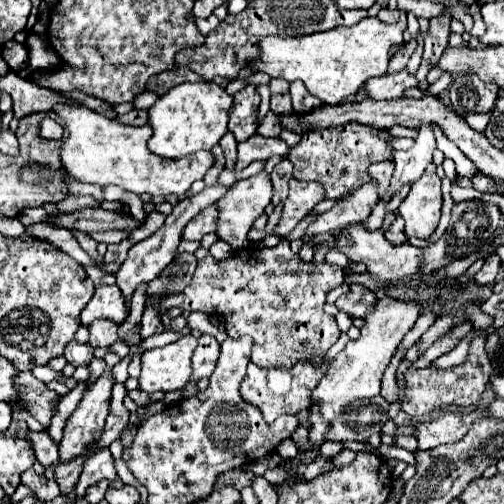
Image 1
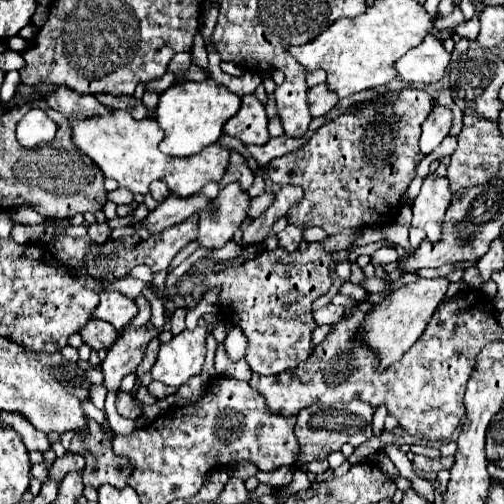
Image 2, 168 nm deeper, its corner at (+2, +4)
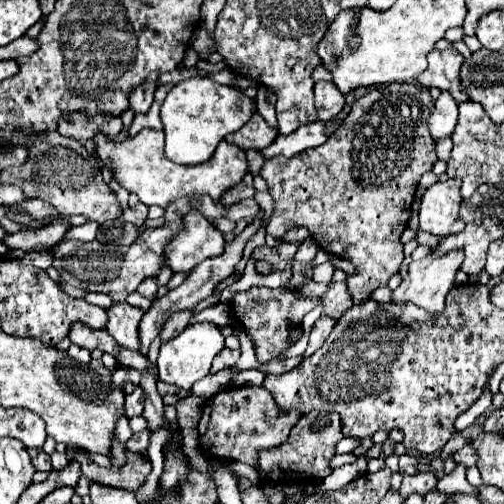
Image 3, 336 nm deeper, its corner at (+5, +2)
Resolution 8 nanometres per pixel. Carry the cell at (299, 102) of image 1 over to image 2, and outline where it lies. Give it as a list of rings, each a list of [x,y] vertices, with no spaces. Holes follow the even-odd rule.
[[[325,83],[321,85],[315,85],[307,91],[307,101],[309,101],[309,113],[313,117],[321,117],[325,115],[329,109],[335,107],[337,103],[337,97],[327,89]]]

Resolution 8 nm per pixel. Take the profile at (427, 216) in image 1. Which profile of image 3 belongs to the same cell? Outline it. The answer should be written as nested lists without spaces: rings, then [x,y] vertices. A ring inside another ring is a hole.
[[[448,179],[446,183],[434,183],[422,197],[420,205],[420,231],[448,237],[464,229],[460,219],[460,179]]]

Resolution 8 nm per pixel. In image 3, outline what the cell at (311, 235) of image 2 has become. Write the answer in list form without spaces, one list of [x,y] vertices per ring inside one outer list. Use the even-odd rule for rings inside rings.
[[[297,227],[289,230],[284,237],[281,238],[282,241],[288,243],[303,242],[310,236],[308,229],[304,227]]]

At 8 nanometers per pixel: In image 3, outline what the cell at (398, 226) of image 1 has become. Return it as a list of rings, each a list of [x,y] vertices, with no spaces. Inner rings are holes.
[[[420,233],[416,237],[416,241],[418,244],[428,245],[430,253],[424,259],[412,261],[408,265],[408,277],[392,293],[392,301],[394,303],[408,303],[408,301],[412,301],[412,303],[416,303],[418,307],[424,307],[430,313],[440,313],[444,309],[444,299],[446,299],[448,291],[454,287],[454,277],[456,277],[456,273],[458,273],[458,269],[462,265],[464,255],[462,255],[462,251],[450,251],[450,253],[446,253],[442,257],[434,257],[432,251],[442,241],[442,237],[436,237],[436,235],[430,235],[430,233]]]

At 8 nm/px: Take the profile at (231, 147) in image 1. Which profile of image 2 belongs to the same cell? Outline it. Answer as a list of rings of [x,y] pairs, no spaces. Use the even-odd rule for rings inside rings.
[[[231,149],[231,161],[229,161],[229,169],[225,173],[225,177],[219,181],[223,187],[231,181],[241,183],[241,187],[245,187],[245,191],[251,187],[253,183],[253,171],[247,167],[247,161],[241,153],[237,153],[235,149]]]

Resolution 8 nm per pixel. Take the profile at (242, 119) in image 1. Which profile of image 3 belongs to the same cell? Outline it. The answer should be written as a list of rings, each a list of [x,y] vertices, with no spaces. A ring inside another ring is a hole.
[[[258,113],[246,123],[246,127],[242,127],[242,131],[234,131],[234,133],[226,135],[226,139],[230,143],[238,145],[244,151],[248,151],[248,149],[264,149],[276,137],[278,137],[278,131],[272,129]]]

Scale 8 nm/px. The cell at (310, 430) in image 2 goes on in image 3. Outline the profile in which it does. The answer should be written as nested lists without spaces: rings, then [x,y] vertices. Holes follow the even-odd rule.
[[[312,411],[302,415],[298,425],[292,429],[286,443],[274,449],[258,453],[258,475],[266,481],[294,481],[294,483],[316,483],[332,473],[330,459],[336,453],[336,443],[342,439],[342,425],[338,413]]]

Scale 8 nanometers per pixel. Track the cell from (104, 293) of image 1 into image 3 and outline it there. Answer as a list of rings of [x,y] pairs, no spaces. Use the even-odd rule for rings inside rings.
[[[114,303],[106,313],[108,313],[106,329],[116,339],[116,343],[132,351],[138,351],[138,323],[144,311],[128,303]]]

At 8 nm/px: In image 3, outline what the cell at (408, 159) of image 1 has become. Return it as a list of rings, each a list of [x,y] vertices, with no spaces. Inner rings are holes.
[[[442,91],[440,97],[436,99],[436,107],[428,119],[432,139],[438,141],[442,137],[450,137],[456,127],[456,119],[458,119],[458,103],[450,93]]]

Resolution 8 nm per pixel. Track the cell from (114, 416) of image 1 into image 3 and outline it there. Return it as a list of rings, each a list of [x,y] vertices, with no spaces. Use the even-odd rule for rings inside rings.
[[[136,387],[130,395],[126,395],[124,409],[126,409],[128,417],[136,417],[136,415],[142,413],[142,409],[144,409],[144,391],[140,387]]]

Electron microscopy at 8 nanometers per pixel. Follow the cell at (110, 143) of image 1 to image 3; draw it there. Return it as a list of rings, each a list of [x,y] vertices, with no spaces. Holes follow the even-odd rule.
[[[142,129],[136,137],[126,139],[122,143],[108,141],[106,135],[98,133],[94,137],[96,141],[96,153],[102,163],[112,161],[114,163],[114,179],[120,181],[122,187],[126,187],[130,193],[136,193],[140,201],[148,207],[158,205],[158,207],[168,207],[172,199],[178,197],[202,197],[208,195],[212,201],[220,201],[224,191],[236,187],[242,177],[248,173],[248,161],[246,161],[246,151],[230,145],[228,141],[222,141],[218,149],[214,151],[212,159],[200,165],[178,165],[166,159],[164,155],[164,133],[154,131],[154,129]]]

